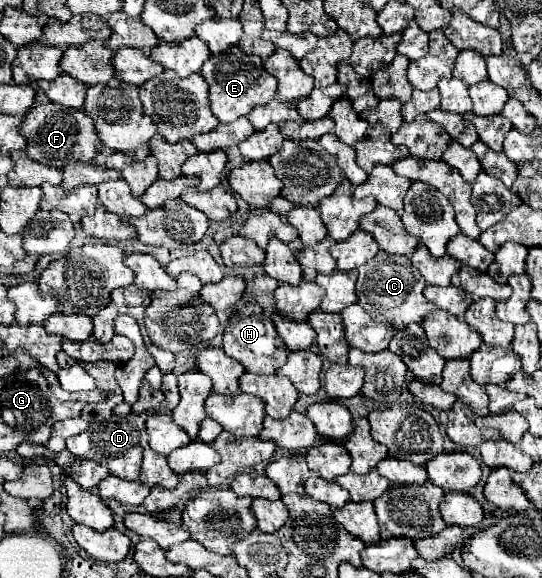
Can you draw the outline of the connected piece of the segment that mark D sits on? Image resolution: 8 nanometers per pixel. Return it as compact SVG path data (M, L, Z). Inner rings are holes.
M146 410L142 414L130 412L128 416L112 416L104 422L94 422L88 426L86 432L68 438L66 448L78 458L88 458L88 460L100 462L114 476L120 476L124 480L136 480L140 474L140 466L142 466L142 450L146 446L144 424L146 424L146 418L154 412L158 412L158 410Z

